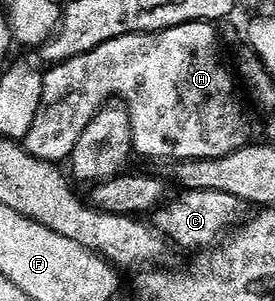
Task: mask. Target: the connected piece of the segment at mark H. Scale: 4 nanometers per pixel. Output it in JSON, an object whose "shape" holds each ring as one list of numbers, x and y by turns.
{"shape":[[187,22,186,24,175,26,174,28,170,28,169,30,159,30,157,34,131,34,130,36,118,36,114,40,110,40,106,44,102,44,98,48,94,48,90,52,86,52,82,56,74,56,73,58,71,58,70,60,66,60,65,62,55,63,55,65,53,65,51,69,49,69,52,71,47,71,47,73,44,74,42,104,38,108,38,116,34,116,33,127,30,128,29,134,26,135,26,137,24,137,22,141,24,149,30,152,30,156,34,156,38,160,46,160,47,162,54,162,57,164,63,163,63,158,64,161,71,159,72,153,74,152,74,144,78,144,78,136,82,136,82,132,86,132,86,128,94,120,94,116,99,112,99,110,103,110,104,107,109,105,109,103,111,103,113,100,122,100,123,105,126,107,128,115,130,116,130,122,132,124,132,148,137,155,141,154,141,156,144,158,153,158,153,160,156,162,168,162,167,164,175,164,177,162,185,162,186,160,210,160,211,158,221,158,222,156,230,156,234,152,238,152,244,146,249,145,250,142,250,138,248,138,248,114,246,111,244,111,244,102,242,99,240,99,239,92,236,91,237,79,234,77,234,74,234,79,232,79,232,74,230,71,228,71,227,64,224,63,224,54,222,51,220,51,220,34,216,30,219,29,217,29,217,27,210,22]]}

